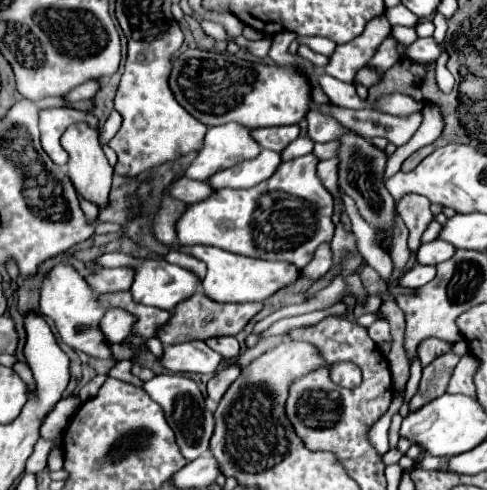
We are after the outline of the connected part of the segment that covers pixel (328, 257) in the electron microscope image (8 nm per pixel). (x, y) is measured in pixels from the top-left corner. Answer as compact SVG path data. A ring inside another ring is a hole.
M322 243L316 253L314 253L314 259L310 261L308 267L302 269L302 275L304 277L312 277L312 279L318 279L323 277L332 266L332 247L330 243Z

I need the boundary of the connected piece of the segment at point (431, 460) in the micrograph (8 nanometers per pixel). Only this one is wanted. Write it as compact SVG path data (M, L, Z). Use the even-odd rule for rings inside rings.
M426 455L420 463L414 463L409 469L403 470L403 474L406 472L412 472L415 469L424 469L424 470L440 470L446 469L446 461L448 457L430 457Z

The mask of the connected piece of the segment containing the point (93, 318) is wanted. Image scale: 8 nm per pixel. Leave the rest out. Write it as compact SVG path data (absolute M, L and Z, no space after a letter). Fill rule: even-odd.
M56 265L42 281L40 289L40 313L50 317L56 323L56 329L66 345L70 345L76 351L82 351L96 359L112 359L110 341L100 329L100 321L106 313L106 307L96 299L96 295L86 285L84 277L70 265Z

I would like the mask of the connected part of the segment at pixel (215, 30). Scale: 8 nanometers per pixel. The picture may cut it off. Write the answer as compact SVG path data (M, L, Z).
M202 21L201 27L208 36L214 38L215 40L221 41L221 38L231 38L227 35L222 25L218 23L212 23L210 21Z

